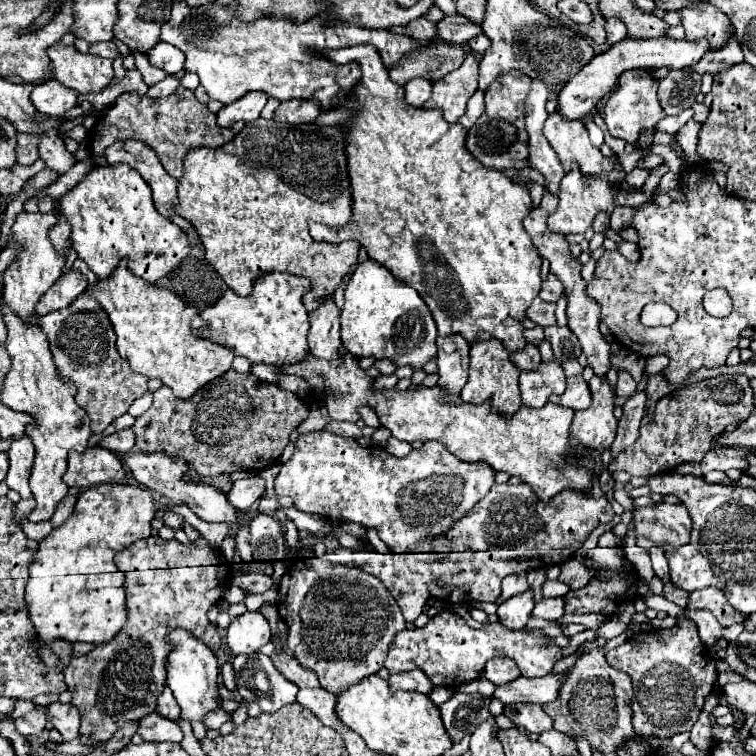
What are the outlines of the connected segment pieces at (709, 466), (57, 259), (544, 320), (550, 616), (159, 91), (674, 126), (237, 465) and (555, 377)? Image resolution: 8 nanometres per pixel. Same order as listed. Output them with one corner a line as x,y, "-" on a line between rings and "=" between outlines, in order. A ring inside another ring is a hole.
715,448
709,450
701,462
683,462
681,466
677,466
677,472
703,476
709,470
723,470
723,472
727,472
729,468
745,470
747,468
747,462
743,458
745,452
747,448
=
23,210
15,216
15,224
11,226
7,244
17,246
17,256
5,270
3,298
5,298
7,306
21,318
31,318
31,316
37,318
37,314
33,314
37,300
41,298
41,294
45,294
45,290
49,290
49,286
53,286
53,282
57,282
57,278
61,276
61,270
65,266
65,256
61,252
57,252
53,248
53,244
49,242
49,230
55,224
57,224
57,218
51,214
41,214
41,212
29,214
=
539,296
527,310
527,318
537,326
553,326
555,324
555,304
541,300
=
543,598
541,602
535,604
533,616
555,622
555,620
559,620
563,616
563,606
565,606
563,598
=
168,75
165,80
149,87
147,95
153,99
164,98
173,93
180,85
180,80
174,75
=
691,108
685,110
685,112
681,112
681,114
667,116
667,118
663,118
663,120
657,124
657,130
659,130
659,132
667,132
667,134
677,134
677,130
681,130
681,126
683,126
687,120
691,120
691,116
693,116
693,110
691,110
=
233,368
227,370
217,382
209,382
193,394
189,402
181,402
167,386
161,386
155,392
155,400
151,408
141,415
135,424
133,432
137,434
137,450
143,452
164,451
167,454
183,456
191,468
201,476
219,476
235,470
265,470
279,460
285,446
289,444
289,434
307,418
307,406
287,390
281,390
275,384
267,384
257,380
251,372
239,374
=
557,360
541,362
537,370
523,370
519,376
519,390
525,406
541,408
551,394
565,392
565,372

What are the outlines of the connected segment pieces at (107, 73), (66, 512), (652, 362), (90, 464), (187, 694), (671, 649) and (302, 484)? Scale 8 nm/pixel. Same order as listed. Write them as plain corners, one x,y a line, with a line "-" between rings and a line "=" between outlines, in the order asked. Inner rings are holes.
59,44
51,46
47,54
55,70
55,80
79,94
101,92
113,80
111,60
81,54
73,46
=
65,496
65,498
59,502
59,506
57,506
57,510
55,510
53,518
51,518
53,528
59,528
59,526
71,516
71,512
73,512
73,508
75,508
75,502
77,502
77,496
=
657,356
657,358
647,358
645,362
647,362
647,366
645,366
645,374
657,374
657,372
665,370
665,366
669,364
669,358
661,358
661,356
=
87,448
83,452
69,452
69,468
67,474
63,476
67,486
77,486
77,488
89,488
97,484
113,484
113,482
123,482
125,480
125,470
121,460
101,448
=
185,628
171,630
167,634
167,642
171,644
171,652
167,658
167,682
165,686
173,692
177,704
181,706
181,718
185,720
203,720
207,712
219,710
217,704
217,676
219,676
219,666
215,654
201,644
193,634
189,634
=
683,618
679,624
675,624
669,634
667,630
641,630
639,634
625,640
621,646
617,646
613,652
607,652
607,662
615,670
625,672
633,682
633,728
637,734
645,738
671,738
679,732
689,732
703,708
705,698
713,692
713,684
717,682
717,668
715,660
709,654
707,646
697,636
697,626
=
321,430
299,434
293,456
281,464
281,472
275,478
275,494
291,496
295,508
301,512
319,514
335,522
353,520
371,526
379,532
391,552
409,552
417,542
447,532
489,492
493,484
495,470
491,466
485,466
485,462
461,462
439,442
427,442
419,450
411,450
411,454
397,458
379,446
361,448
353,438
341,438

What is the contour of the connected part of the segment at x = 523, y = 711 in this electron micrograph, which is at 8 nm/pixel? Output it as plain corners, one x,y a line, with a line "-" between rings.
533,704
505,706
505,716
509,716
509,720
515,726
519,728
523,726
527,732
533,732
533,734
553,730
553,720
543,712
541,706
533,706

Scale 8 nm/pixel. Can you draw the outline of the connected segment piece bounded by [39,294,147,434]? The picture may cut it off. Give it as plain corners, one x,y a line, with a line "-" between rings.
81,294
67,308
49,312
39,320
39,326
51,342
53,362
59,374
73,380
77,388
75,400
89,414
93,434
103,432
115,418
129,410
133,400
147,392
147,378
143,374
131,372
131,368
123,362
115,346
111,322
91,296

